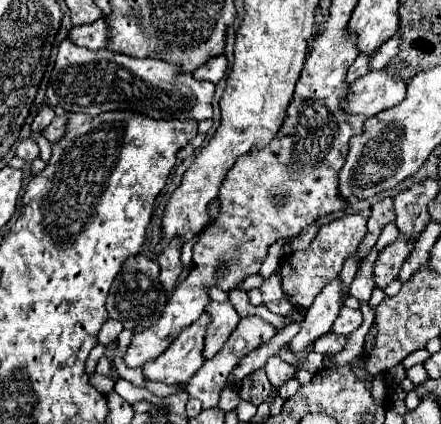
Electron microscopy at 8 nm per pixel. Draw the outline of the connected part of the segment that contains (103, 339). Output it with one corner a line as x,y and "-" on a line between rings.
108,319
104,325
102,325
102,329
100,329
100,333
98,333
98,343
100,345
110,345
110,343
114,343
116,339
118,339
118,333
122,331
122,323
120,321
114,321
114,319

